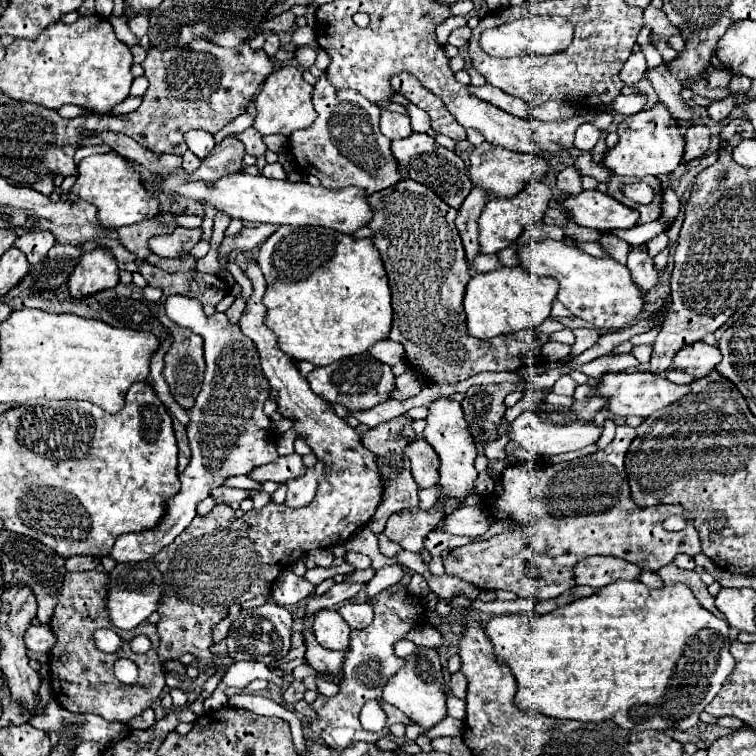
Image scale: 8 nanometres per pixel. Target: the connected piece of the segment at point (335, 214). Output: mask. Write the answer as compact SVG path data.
M178 170L176 174L168 176L168 178L158 178L158 188L162 192L172 192L178 196L186 196L192 200L206 200L206 204L210 204L216 210L226 212L232 218L240 218L246 222L260 222L260 224L288 224L288 226L324 226L324 228L332 228L336 232L344 232L344 234L354 234L358 228L366 226L372 220L372 208L368 204L368 192L362 188L340 188L340 190L328 190L322 186L310 186L308 182L288 182L288 180L270 180L266 176L250 176L244 172L232 174L232 176L224 176L222 180L218 180L214 184L214 188L208 188L206 184L200 182L188 182L188 172Z

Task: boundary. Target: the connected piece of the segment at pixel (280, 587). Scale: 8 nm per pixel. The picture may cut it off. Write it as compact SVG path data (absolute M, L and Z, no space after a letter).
M292 570L280 572L276 584L272 586L272 600L282 606L294 606L300 600L308 598L314 592L314 586L304 578L296 576Z

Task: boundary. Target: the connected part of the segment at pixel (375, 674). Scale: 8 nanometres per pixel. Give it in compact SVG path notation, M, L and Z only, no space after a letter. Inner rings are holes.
M384 590L374 600L370 600L370 606L374 608L376 614L372 624L366 626L364 630L354 630L350 634L350 648L342 668L344 674L340 680L340 692L330 698L322 696L322 704L316 704L316 712L320 718L320 722L314 720L316 734L326 742L326 746L334 750L344 750L346 746L356 744L360 740L376 742L378 738L388 734L388 730L382 732L362 730L358 714L368 700L380 702L384 684L392 674L398 672L398 656L394 654L394 642L398 642L398 638L404 638L404 634L416 626L416 616L424 612L422 604L416 598L412 598L408 592L398 592L392 596L388 594L388 590Z

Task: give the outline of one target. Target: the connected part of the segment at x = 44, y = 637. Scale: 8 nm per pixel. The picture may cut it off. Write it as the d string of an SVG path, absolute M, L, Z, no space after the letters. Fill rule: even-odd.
M46 624L28 626L28 630L24 634L24 644L28 650L34 650L34 652L50 652L54 646L52 630Z

